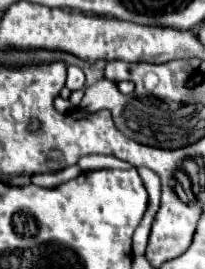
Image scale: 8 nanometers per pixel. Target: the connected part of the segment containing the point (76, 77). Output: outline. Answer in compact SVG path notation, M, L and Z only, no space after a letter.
M68 67L66 87L68 87L70 91L74 91L74 89L84 89L84 73L82 73L78 67Z

